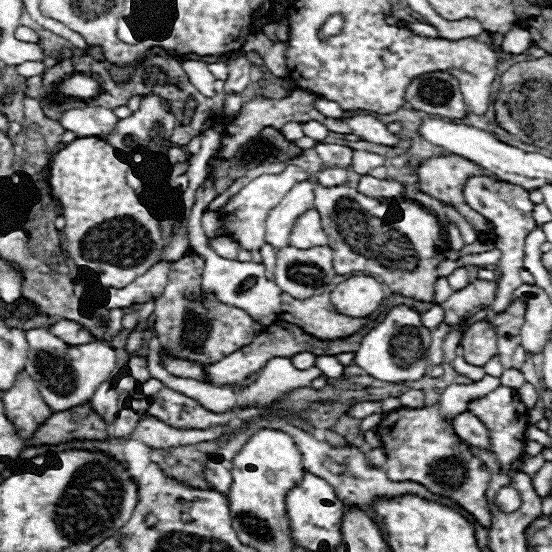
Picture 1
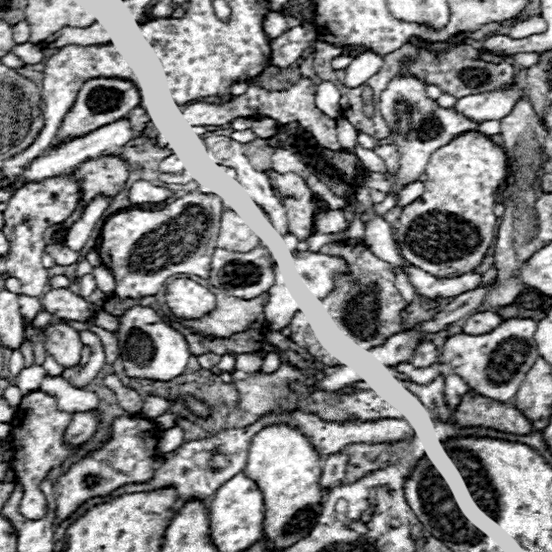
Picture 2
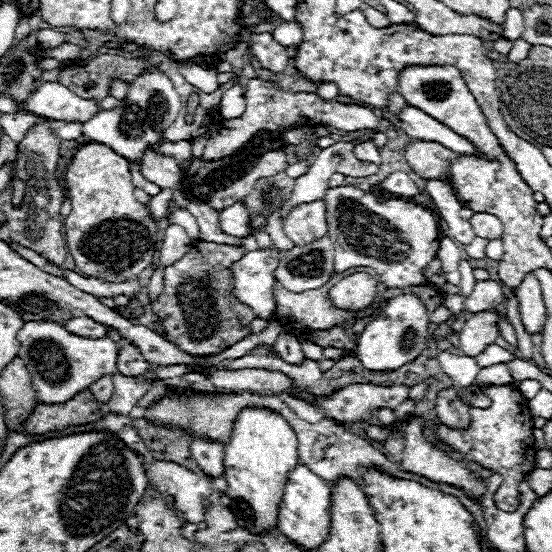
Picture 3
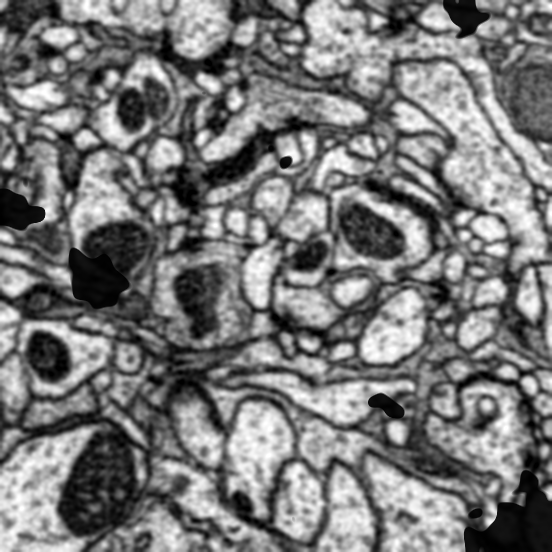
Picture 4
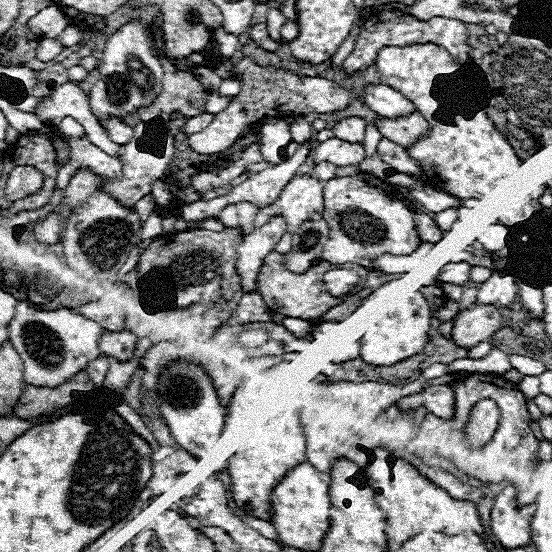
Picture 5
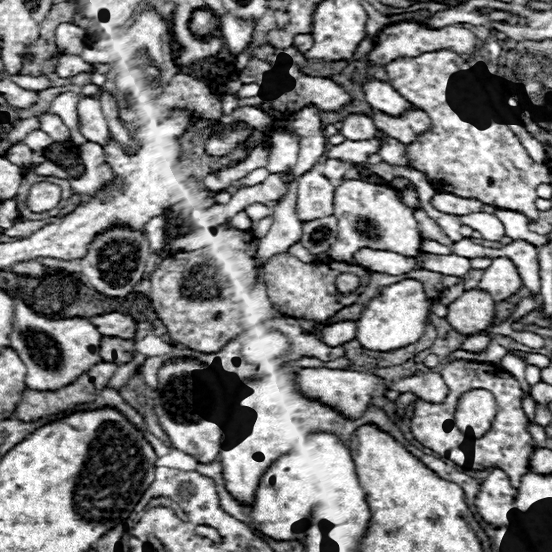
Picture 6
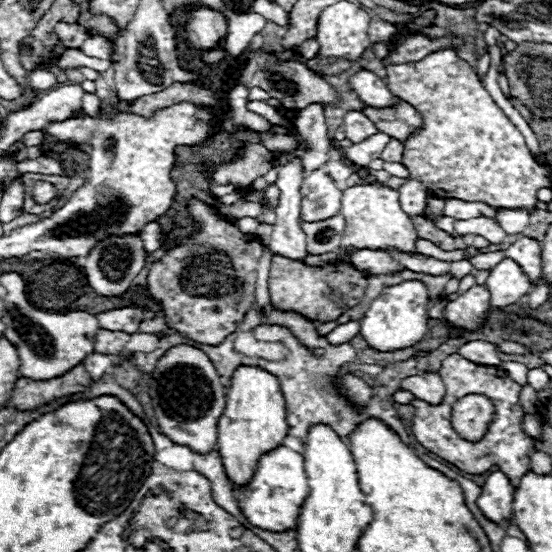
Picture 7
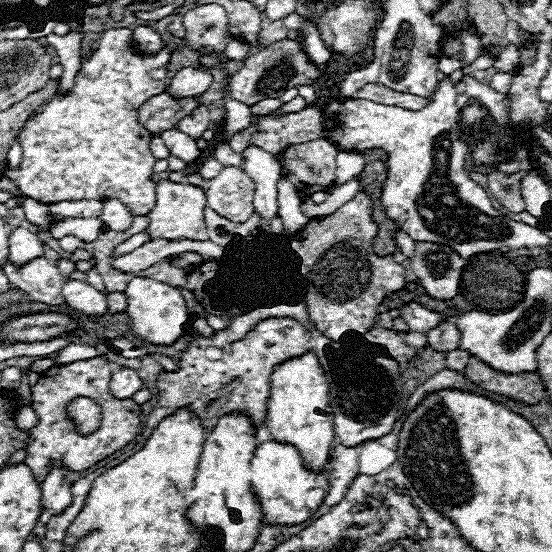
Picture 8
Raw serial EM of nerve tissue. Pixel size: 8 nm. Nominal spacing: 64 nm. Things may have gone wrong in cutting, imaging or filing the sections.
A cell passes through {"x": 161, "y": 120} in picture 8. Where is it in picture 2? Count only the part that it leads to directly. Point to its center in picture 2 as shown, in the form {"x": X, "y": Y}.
{"x": 102, "y": 178}

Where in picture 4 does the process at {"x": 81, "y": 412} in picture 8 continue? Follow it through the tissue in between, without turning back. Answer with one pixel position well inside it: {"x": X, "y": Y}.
{"x": 487, "y": 407}

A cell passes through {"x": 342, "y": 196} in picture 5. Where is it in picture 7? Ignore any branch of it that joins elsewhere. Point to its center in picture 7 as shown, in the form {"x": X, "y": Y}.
{"x": 373, "y": 221}

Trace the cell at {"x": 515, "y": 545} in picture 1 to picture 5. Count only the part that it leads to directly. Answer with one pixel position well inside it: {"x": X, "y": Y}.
{"x": 512, "y": 528}

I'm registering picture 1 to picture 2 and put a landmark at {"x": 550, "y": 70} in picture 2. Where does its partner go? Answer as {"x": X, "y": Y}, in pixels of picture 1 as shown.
{"x": 12, "y": 78}

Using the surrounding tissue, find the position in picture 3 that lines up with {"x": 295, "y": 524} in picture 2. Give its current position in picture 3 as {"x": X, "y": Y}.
{"x": 252, "y": 521}

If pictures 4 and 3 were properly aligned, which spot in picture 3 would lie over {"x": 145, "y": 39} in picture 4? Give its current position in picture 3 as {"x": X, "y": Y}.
{"x": 145, "y": 39}

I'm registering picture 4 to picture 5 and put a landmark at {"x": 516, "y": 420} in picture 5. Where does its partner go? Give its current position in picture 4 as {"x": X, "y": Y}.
{"x": 515, "y": 416}

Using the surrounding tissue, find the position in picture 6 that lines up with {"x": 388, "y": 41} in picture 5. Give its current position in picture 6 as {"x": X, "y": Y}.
{"x": 399, "y": 48}

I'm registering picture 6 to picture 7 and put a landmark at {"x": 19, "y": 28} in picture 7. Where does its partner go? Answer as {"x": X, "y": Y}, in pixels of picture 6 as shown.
{"x": 21, "y": 33}

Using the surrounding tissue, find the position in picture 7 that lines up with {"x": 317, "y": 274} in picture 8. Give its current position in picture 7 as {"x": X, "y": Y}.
{"x": 234, "y": 274}

